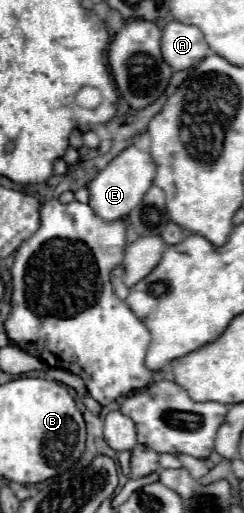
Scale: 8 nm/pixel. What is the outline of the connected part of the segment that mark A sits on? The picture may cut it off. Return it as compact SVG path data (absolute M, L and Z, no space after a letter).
M170 21L162 29L162 57L174 71L196 67L208 55L204 35L196 25Z

